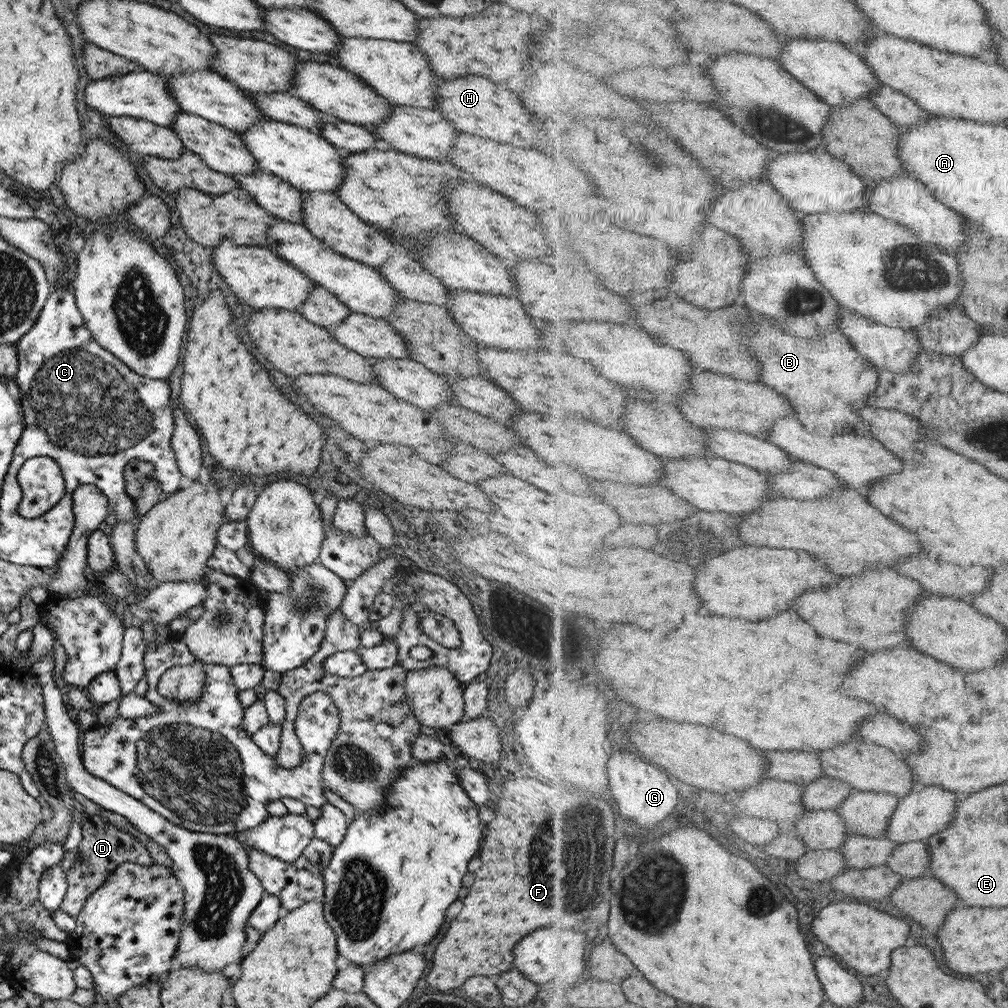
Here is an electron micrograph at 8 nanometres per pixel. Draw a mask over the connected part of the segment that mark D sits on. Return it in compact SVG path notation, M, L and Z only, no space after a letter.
M83 812L80 818L81 840L76 850L80 854L81 862L70 864L66 869L66 891L58 906L65 914L74 917L84 905L86 898L101 886L107 875L123 862L133 862L141 866L153 864L148 850L130 834L119 830L109 821L95 815Z

